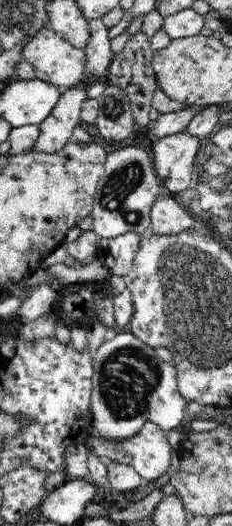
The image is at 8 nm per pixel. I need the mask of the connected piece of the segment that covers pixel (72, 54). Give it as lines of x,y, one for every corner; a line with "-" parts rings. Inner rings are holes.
43,27
31,41
23,47
23,59
31,63
38,80
55,85
60,89
79,86
86,77
87,54
83,48
73,47
67,40
51,28

